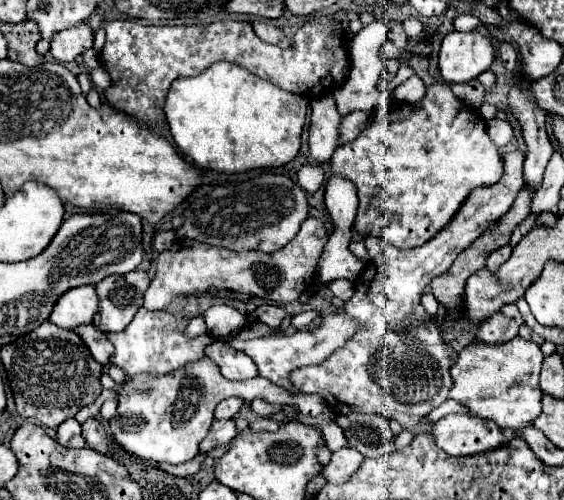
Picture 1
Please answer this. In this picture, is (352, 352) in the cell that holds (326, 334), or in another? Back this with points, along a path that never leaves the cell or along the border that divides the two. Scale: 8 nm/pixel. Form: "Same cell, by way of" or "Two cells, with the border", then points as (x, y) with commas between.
Two cells, with the border (290, 375), (298, 368), (323, 364), (336, 350), (341, 350), (345, 343), (358, 332), (361, 324), (343, 310)

